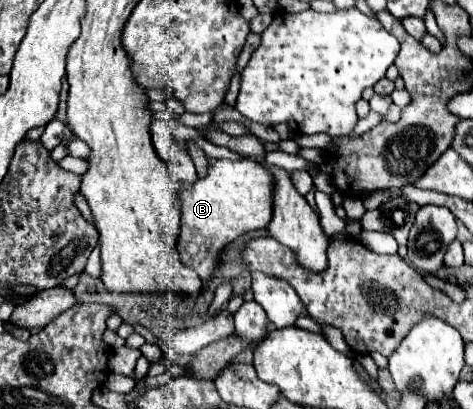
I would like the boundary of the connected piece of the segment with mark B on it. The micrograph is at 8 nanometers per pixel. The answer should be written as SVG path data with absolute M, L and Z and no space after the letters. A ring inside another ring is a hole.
M213 159L205 177L181 191L181 235L179 255L203 281L213 275L217 253L235 237L251 229L263 229L271 221L271 175L253 159ZM197 235L197 253L189 253Z

